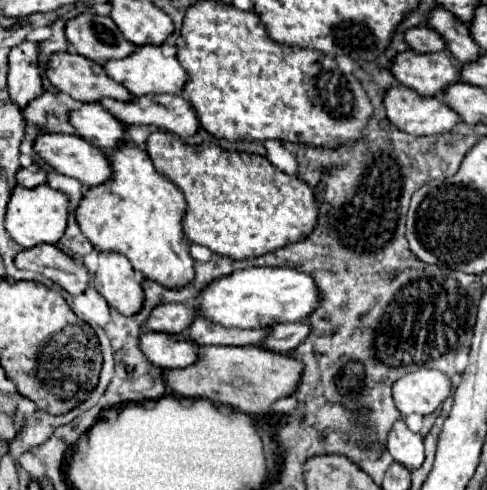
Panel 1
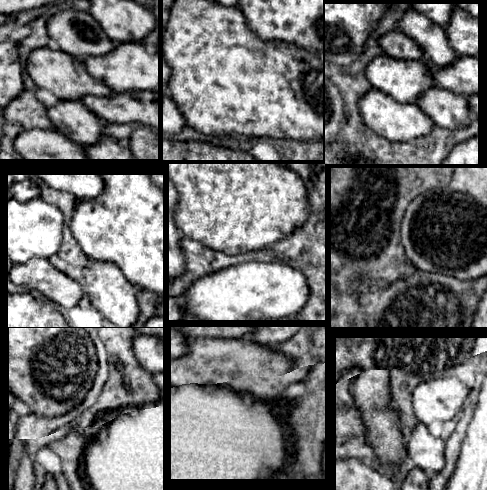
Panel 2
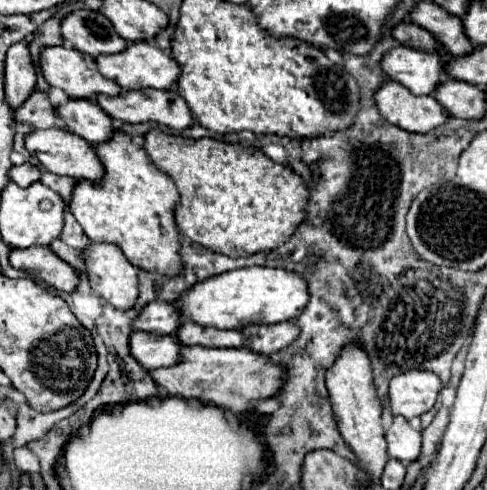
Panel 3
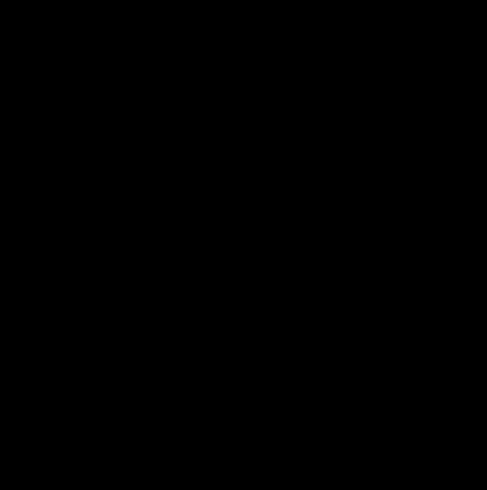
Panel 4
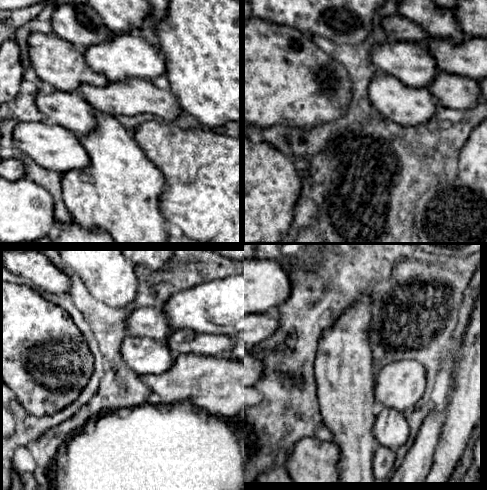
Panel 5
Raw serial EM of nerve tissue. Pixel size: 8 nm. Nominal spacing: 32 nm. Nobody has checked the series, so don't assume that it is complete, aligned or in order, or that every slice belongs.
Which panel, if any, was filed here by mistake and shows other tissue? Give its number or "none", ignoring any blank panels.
none

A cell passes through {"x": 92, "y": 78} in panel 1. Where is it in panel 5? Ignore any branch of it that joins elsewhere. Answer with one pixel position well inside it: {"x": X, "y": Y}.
{"x": 59, "y": 63}

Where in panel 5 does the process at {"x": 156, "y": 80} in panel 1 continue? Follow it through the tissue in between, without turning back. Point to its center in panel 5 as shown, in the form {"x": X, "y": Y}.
{"x": 126, "y": 55}

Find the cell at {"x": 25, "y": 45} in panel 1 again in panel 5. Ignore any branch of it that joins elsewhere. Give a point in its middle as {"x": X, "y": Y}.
{"x": 8, "y": 72}

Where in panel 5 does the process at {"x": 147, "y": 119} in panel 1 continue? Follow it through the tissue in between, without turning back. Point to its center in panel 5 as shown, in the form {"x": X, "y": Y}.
{"x": 132, "y": 96}

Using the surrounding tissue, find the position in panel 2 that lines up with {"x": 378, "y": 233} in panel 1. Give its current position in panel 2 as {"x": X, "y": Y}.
{"x": 373, "y": 240}

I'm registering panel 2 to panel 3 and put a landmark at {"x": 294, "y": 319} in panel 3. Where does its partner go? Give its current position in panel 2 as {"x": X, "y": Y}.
{"x": 290, "y": 315}

